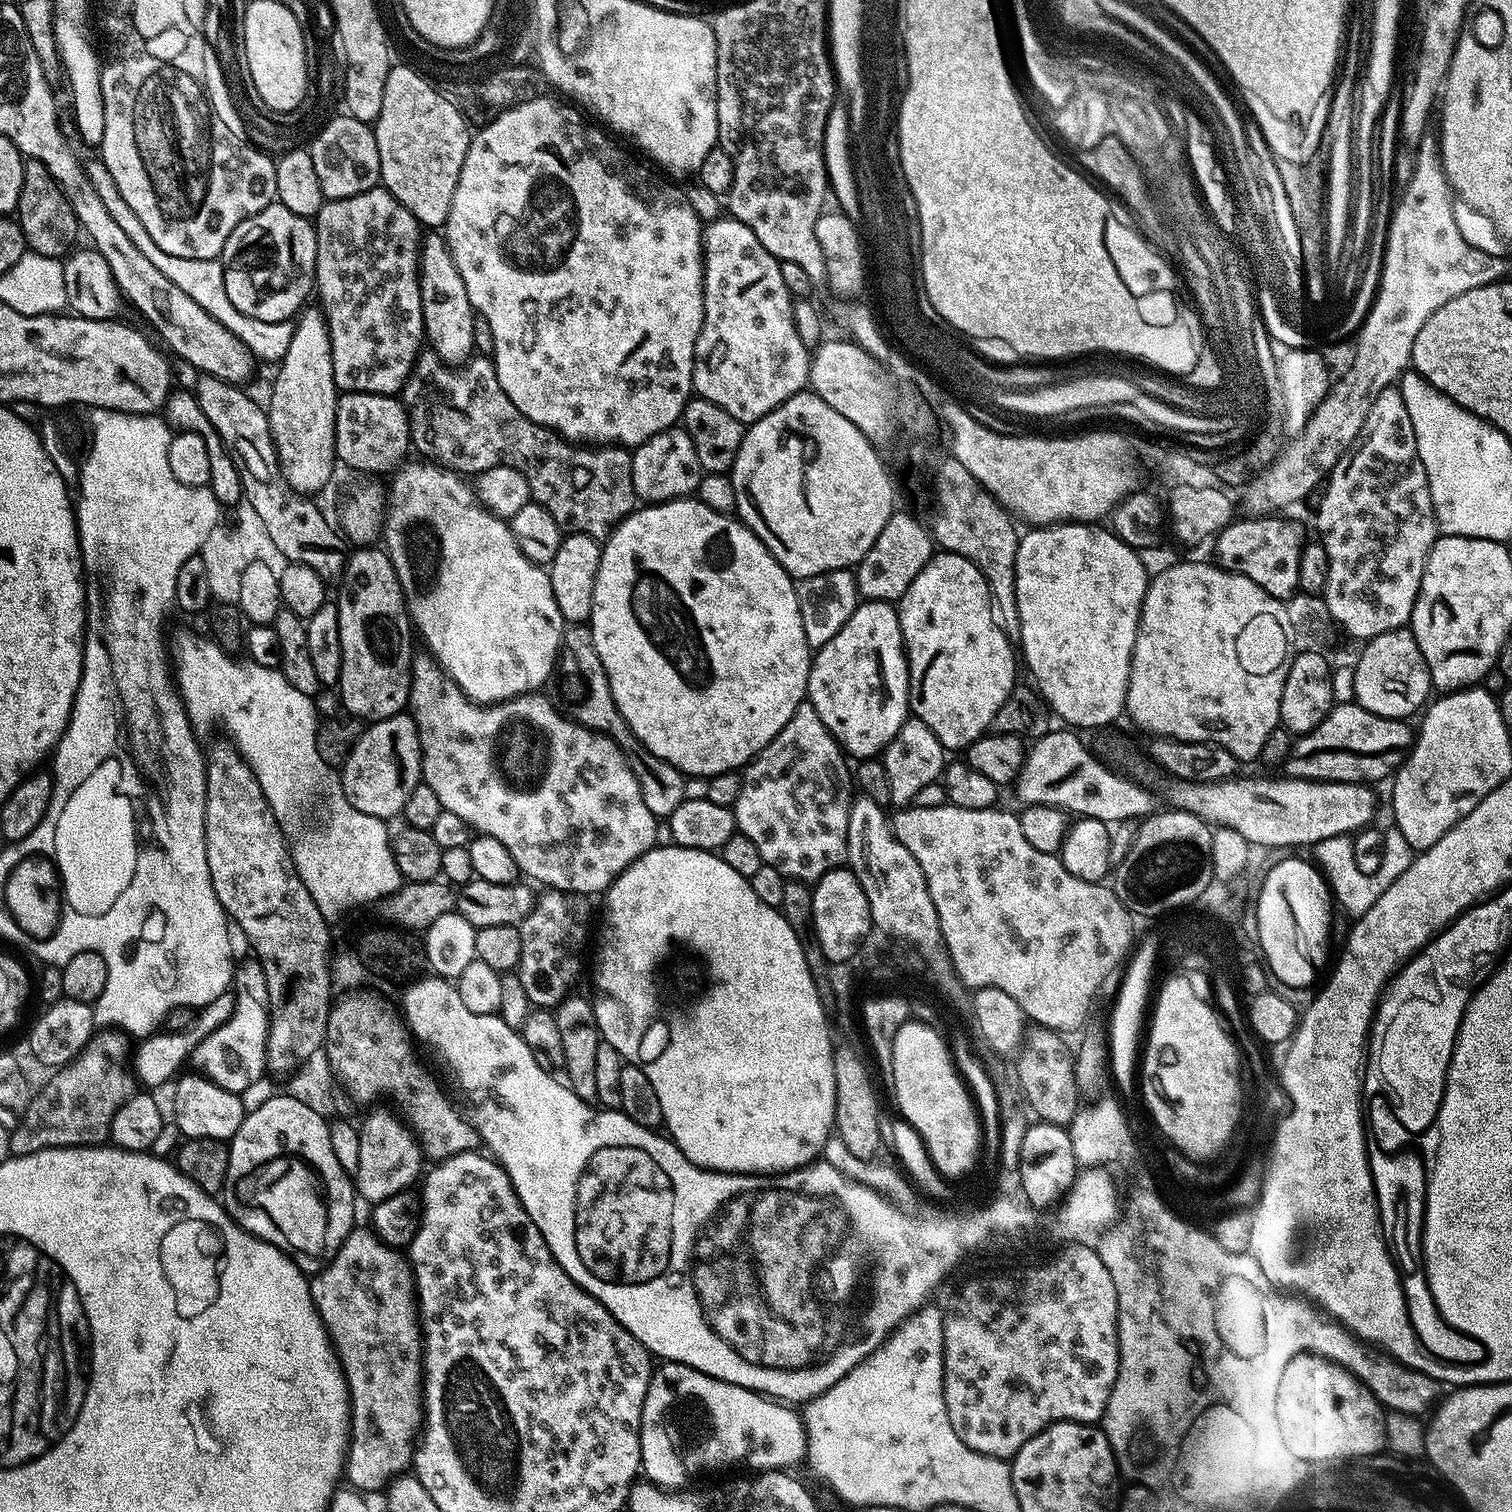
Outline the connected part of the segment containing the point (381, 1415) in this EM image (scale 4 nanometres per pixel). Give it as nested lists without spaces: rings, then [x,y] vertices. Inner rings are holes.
[[[353,1227],[341,1242],[340,1247],[331,1253],[332,1261],[317,1274],[316,1280],[311,1281],[312,1301],[316,1304],[318,1314],[324,1323],[324,1329],[328,1331],[332,1346],[336,1350],[336,1357],[344,1368],[344,1377],[348,1379],[348,1394],[350,1397],[350,1439],[348,1442],[348,1455],[346,1457],[346,1480],[351,1487],[361,1494],[387,1489],[392,1481],[401,1474],[409,1471],[414,1460],[414,1449],[418,1443],[418,1437],[424,1424],[424,1337],[422,1324],[418,1319],[418,1291],[414,1283],[412,1265],[409,1257],[400,1253],[399,1247],[388,1244],[381,1239],[371,1227]]]

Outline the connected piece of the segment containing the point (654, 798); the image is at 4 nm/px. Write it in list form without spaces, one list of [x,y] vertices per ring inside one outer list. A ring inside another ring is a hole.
[[[587,623],[565,627],[564,637],[560,640],[558,671],[554,680],[560,683],[560,696],[568,703],[567,715],[593,731],[604,732],[619,745],[634,770],[634,778],[638,778],[638,786],[642,790],[642,798],[646,798],[646,806],[650,806],[657,818],[667,818],[686,799],[686,777],[674,766],[670,766],[670,762],[662,762],[662,758],[650,754],[650,750],[646,750],[643,742],[630,730],[626,718],[622,718],[614,702],[602,658],[598,658],[598,650],[594,650],[592,630]]]

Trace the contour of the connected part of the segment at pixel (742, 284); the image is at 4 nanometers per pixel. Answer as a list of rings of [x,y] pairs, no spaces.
[[[725,218],[725,220],[714,221],[709,228],[707,225],[706,232],[708,237],[705,241],[704,325],[696,343],[696,365],[692,368],[692,386],[699,399],[714,402],[714,406],[722,406],[722,410],[726,410],[726,414],[734,414],[734,418],[738,418],[741,424],[747,426],[753,424],[755,420],[761,420],[766,414],[770,414],[779,404],[786,402],[794,394],[805,391],[806,385],[809,383],[810,349],[804,345],[796,329],[794,297],[786,290],[786,282],[782,282],[781,261],[770,255],[766,246],[762,246],[762,242],[758,242],[758,238],[754,238],[754,230],[750,230],[742,222]]]

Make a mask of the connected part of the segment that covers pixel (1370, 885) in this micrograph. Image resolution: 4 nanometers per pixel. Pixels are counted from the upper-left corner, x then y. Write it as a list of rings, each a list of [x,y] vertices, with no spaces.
[[[1394,826],[1384,832],[1382,866],[1378,866],[1378,870],[1374,874],[1362,874],[1362,870],[1358,870],[1358,866],[1354,866],[1351,835],[1330,836],[1321,840],[1319,844],[1315,845],[1314,852],[1316,852],[1315,863],[1326,881],[1335,903],[1339,907],[1341,904],[1352,915],[1352,918],[1364,916],[1366,910],[1370,910],[1370,906],[1374,906],[1374,902],[1378,902],[1378,898],[1382,898],[1382,894],[1386,894],[1390,882],[1394,882],[1394,878],[1406,874],[1406,866],[1410,866],[1414,859],[1410,842],[1406,842],[1406,838],[1402,838],[1402,830],[1398,830]]]

